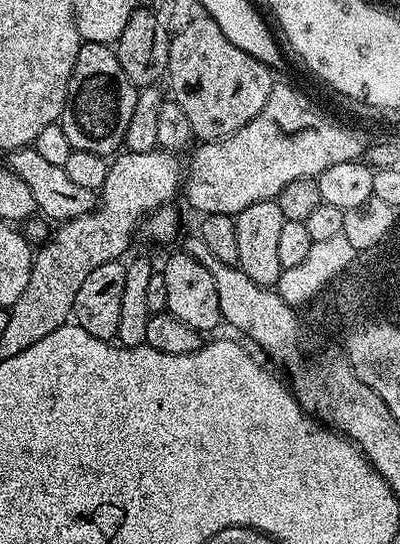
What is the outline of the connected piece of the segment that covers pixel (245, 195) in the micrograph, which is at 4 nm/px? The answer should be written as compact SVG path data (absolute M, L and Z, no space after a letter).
M276 82L272 86L272 94L268 96L268 102L264 104L264 110L260 110L260 114L256 114L256 118L252 118L252 122L248 122L244 126L240 126L240 130L236 130L231 136L226 136L223 140L207 140L199 143L197 147L193 149L190 164L188 160L188 167L184 172L184 196L186 192L186 200L192 207L198 211L198 214L205 214L211 216L212 214L228 214L235 217L239 212L243 212L248 206L252 206L256 202L264 202L265 200L275 199L287 186L288 182L293 182L296 179L308 179L310 177L317 178L321 172L328 170L328 166L336 166L336 162L352 162L359 159L363 154L362 152L362 140L353 132L353 127L339 123L337 119L332 115L325 116L308 97L302 92L297 92L290 84L282 84L282 82Z

